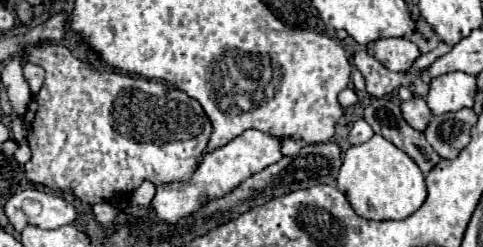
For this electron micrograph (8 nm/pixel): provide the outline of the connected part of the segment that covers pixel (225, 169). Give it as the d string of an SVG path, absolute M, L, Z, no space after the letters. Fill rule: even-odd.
M244 130L244 134L236 136L226 146L206 154L194 172L194 176L188 182L174 182L164 184L156 188L156 196L152 200L152 210L158 218L164 218L166 222L180 222L180 218L188 218L192 210L200 210L204 202L210 202L212 198L222 198L224 194L230 194L240 182L250 178L252 174L264 170L266 166L278 162L282 158L280 152L280 140L272 138L260 130Z

